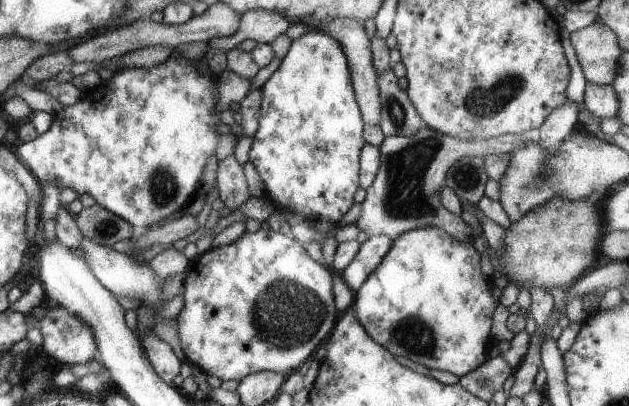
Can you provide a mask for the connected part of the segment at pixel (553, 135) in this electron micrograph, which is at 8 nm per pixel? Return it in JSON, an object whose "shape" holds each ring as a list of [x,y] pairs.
{"shape":[[[564,103],[552,111],[545,123],[537,130],[538,143],[550,153],[556,153],[564,139],[578,122],[577,105]]]}

